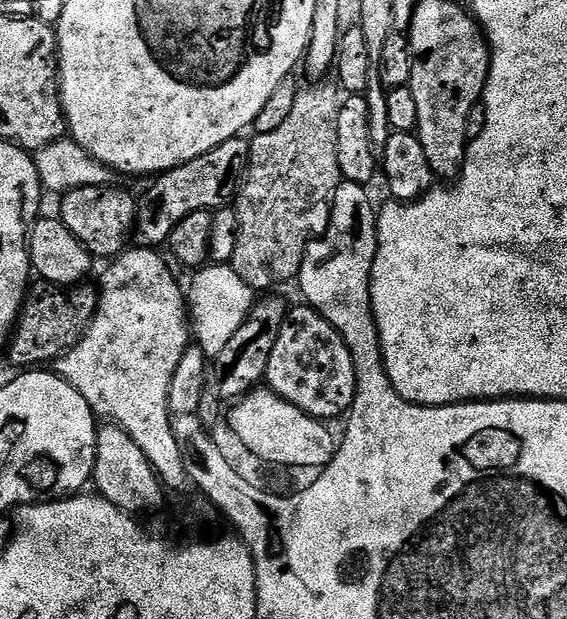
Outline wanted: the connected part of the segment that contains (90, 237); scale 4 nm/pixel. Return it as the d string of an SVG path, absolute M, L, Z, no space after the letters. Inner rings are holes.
M111 185L77 187L62 194L58 220L87 248L92 258L114 259L128 248L129 238L135 228L136 198L130 197L123 189Z

